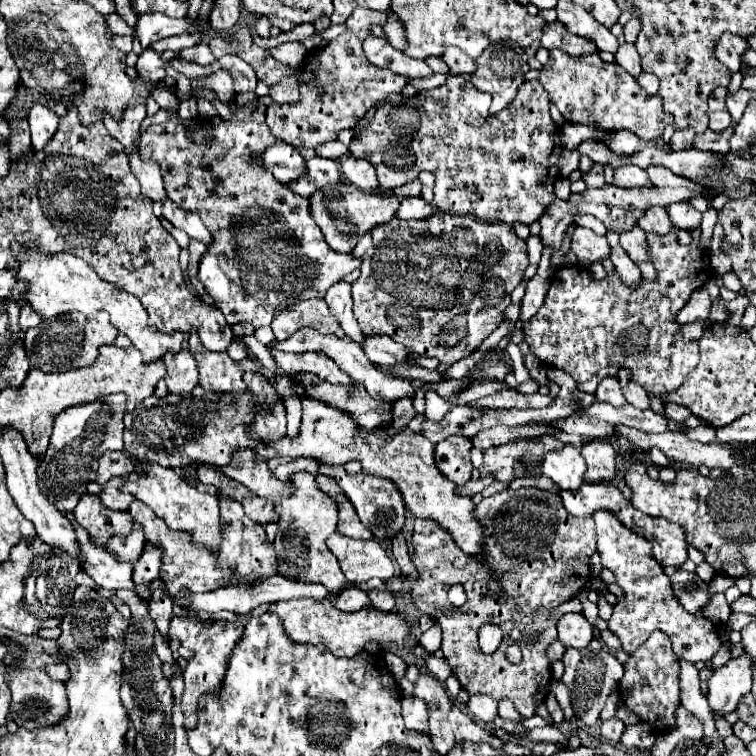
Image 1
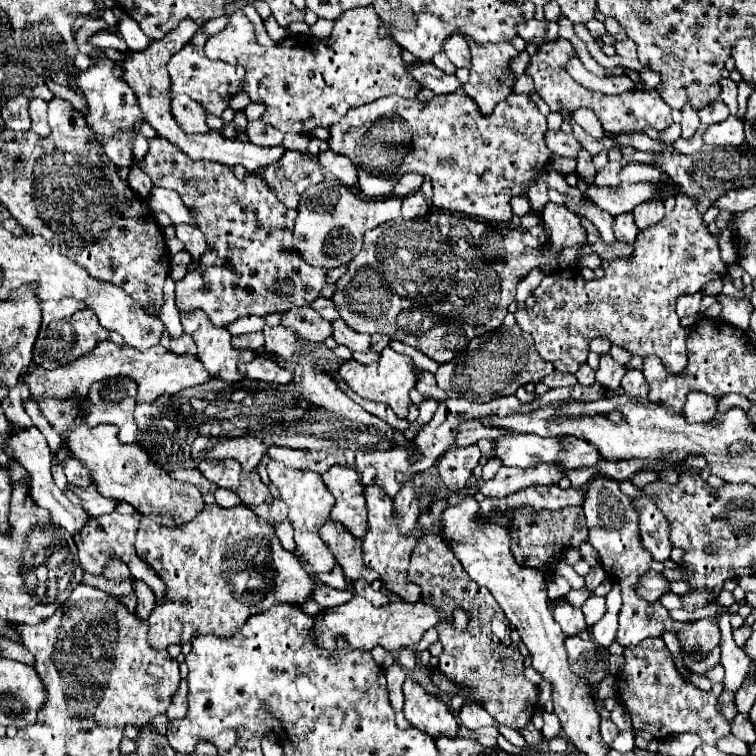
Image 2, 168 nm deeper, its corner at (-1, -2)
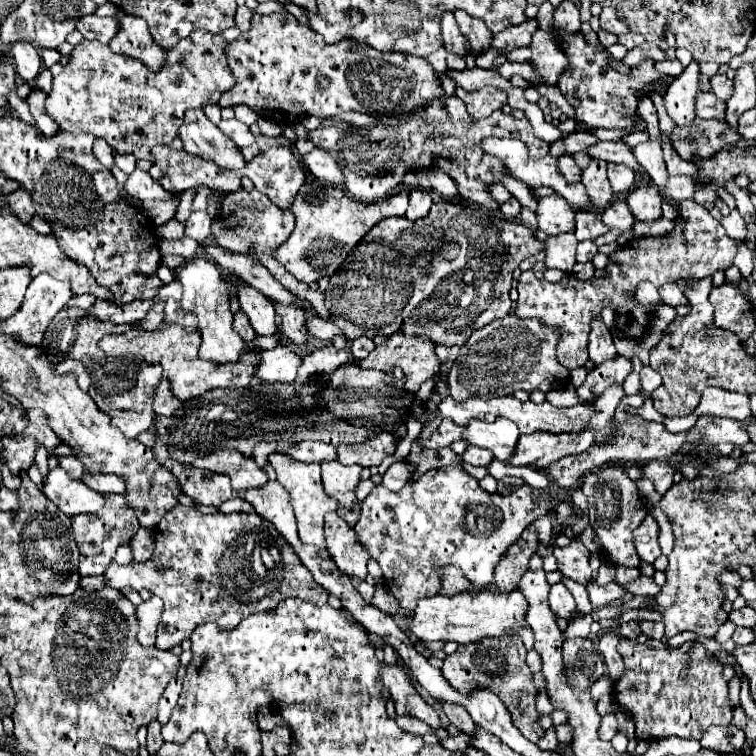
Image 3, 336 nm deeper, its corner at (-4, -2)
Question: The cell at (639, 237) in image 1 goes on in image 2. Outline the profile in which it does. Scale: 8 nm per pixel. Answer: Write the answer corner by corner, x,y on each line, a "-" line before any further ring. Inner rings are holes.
622,213
622,215
616,215
614,217
614,225
612,225
612,229
614,229
614,235
616,235
616,239
618,241
622,241
622,243
634,243
634,239
636,239
636,235
638,235
638,227
634,225
634,217
632,217
632,213

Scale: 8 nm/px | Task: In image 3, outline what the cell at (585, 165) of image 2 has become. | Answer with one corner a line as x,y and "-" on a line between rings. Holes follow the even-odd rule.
579,129
579,131
563,137
561,141
553,143
553,145
551,145
551,155
561,157
563,153
567,153
567,155
573,155
573,153
577,153
577,151
587,153
587,149
589,149
593,143
597,143
597,141
599,141
599,139
597,139
595,135
591,135
589,131

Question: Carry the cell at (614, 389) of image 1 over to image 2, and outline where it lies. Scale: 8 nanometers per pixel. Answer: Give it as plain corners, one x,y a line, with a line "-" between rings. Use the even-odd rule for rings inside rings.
610,353
600,355
600,363
598,363
598,369
596,369
596,381
598,383
602,383
608,389
618,389
624,373
626,373
626,367
616,363

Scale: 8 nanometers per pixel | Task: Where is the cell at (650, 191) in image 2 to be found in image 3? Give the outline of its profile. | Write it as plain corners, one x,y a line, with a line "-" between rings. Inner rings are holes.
669,177
667,181
667,187
665,187
665,195
675,199
675,201
683,201
683,199
689,199
693,197
693,191
697,189
695,181
691,177

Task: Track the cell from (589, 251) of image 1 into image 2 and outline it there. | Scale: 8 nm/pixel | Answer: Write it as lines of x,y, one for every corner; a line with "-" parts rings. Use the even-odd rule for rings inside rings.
548,203
544,207
542,217
544,217
544,223
552,231
552,235
550,235
552,249
564,249
564,247
572,247
576,243
586,241
580,219
574,213
570,213
564,205

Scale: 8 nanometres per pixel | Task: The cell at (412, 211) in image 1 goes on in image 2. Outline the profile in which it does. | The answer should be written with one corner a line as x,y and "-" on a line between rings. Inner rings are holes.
416,191
416,193
410,193
402,199
402,215
406,219
412,219
412,217
422,217
424,213
430,213
430,203
424,199
422,191

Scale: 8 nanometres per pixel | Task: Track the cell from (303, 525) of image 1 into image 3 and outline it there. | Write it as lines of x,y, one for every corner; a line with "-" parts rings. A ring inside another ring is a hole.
273,453
273,455
269,455
269,465
275,469
277,481
291,495
291,505
293,505
293,511
295,511
297,527
299,527
299,539
303,543
313,543
319,549
325,549
327,545
325,545
325,537
323,537
323,519
325,519
327,513
337,511
337,501
325,495
319,463
299,463
295,459
291,459
289,455

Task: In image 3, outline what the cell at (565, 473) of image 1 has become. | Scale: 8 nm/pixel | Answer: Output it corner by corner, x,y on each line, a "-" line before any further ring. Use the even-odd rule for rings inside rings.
473,419
463,431
463,439
467,439
471,445
489,449
495,459
507,463
515,455
519,431
517,425
507,419
495,419
491,423

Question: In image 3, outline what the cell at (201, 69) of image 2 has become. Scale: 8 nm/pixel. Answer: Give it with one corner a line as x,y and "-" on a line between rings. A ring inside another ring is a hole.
195,31
167,51
167,63
161,73
149,73
147,67
123,55
115,55
109,45
99,41
81,41
65,69
53,79
45,107
49,115
69,133
93,133
105,139
119,155
131,153
137,159
153,161
151,149
169,143
189,107
217,105
219,97
235,85
231,67
225,59
227,41
221,35

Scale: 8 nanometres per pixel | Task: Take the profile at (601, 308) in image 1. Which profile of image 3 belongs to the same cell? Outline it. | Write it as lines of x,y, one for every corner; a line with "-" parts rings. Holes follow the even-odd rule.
687,199
679,203
679,215
671,233
663,237
631,239
625,247
609,255
605,277
583,281
577,275
569,273
561,281
549,283
545,279
537,279
533,271
523,271
517,285
519,299
515,305
515,315
535,317
545,327
559,331
557,359
563,367
577,369
587,363
587,337
591,333
591,321
599,317
605,307
611,307
615,311
615,327
619,331
623,331
631,339
641,339
643,333
647,333
647,329
653,325
653,313
663,305
663,299
659,299
655,305
635,299
635,291
641,281
649,281
657,289
669,281
699,281
731,267
735,251
737,241
727,237
723,225
713,219
701,203
697,203
695,199

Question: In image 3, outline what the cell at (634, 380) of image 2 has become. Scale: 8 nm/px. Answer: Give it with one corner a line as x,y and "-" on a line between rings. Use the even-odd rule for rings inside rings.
651,367
641,369
641,395
647,399
661,385
661,375

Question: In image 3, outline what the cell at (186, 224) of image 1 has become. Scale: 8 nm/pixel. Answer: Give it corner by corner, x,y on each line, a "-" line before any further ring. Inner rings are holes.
135,169
127,183
125,183
125,189
129,191
131,197
135,199
141,199
141,201
169,201
169,199
175,199
175,193
173,191
167,191
163,189
157,181
151,179
151,175
147,171
141,171
141,169

